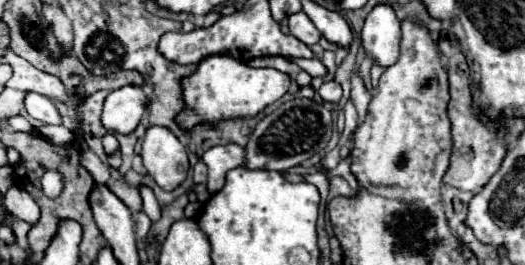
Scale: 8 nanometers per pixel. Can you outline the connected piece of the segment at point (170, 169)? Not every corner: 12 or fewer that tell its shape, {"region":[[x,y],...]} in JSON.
{"region":[[165,126],[147,128],[141,158],[165,190],[189,170],[185,146]]}

